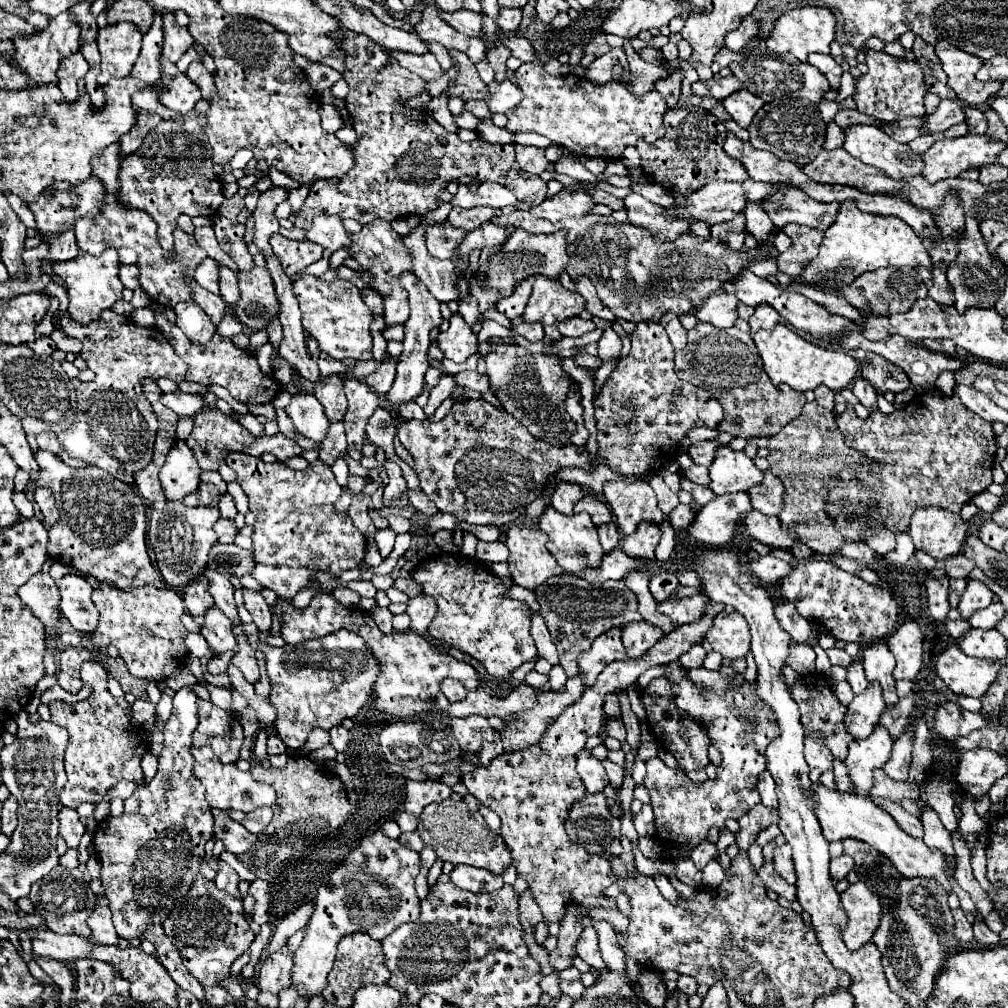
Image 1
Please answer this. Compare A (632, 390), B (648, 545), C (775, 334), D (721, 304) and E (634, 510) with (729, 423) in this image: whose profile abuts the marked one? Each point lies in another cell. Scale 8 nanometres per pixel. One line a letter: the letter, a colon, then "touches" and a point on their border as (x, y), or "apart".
A: touches (698, 388)
B: apart
C: touches (766, 372)
D: touches (715, 326)
E: apart

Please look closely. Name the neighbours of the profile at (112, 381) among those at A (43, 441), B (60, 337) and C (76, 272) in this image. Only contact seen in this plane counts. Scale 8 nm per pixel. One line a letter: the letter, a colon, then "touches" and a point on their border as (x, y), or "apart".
A: touches (67, 452)
B: touches (67, 334)
C: touches (88, 323)

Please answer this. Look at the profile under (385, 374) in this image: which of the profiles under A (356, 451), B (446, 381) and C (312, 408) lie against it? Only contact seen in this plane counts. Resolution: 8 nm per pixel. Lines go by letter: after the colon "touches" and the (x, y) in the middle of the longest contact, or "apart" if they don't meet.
A: touches (372, 389)
B: apart
C: apart

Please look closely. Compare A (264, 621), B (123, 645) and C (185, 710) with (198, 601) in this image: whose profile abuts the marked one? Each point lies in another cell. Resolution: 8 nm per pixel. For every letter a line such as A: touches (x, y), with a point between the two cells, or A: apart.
A: apart
B: touches (183, 602)
C: apart

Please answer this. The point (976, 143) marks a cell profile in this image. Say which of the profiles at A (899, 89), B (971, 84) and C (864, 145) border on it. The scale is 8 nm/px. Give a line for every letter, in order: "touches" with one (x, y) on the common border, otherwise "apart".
A: apart
B: apart
C: touches (922, 162)

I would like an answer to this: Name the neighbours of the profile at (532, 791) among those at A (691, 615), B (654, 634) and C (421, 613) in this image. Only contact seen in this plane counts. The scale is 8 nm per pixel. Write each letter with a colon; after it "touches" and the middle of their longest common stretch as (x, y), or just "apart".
A: touches (695, 620)
B: touches (648, 649)
C: apart

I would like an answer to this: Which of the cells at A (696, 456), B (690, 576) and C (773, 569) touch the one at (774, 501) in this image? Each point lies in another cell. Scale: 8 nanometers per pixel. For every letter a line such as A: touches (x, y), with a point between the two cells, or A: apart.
A: apart
B: apart
C: apart

